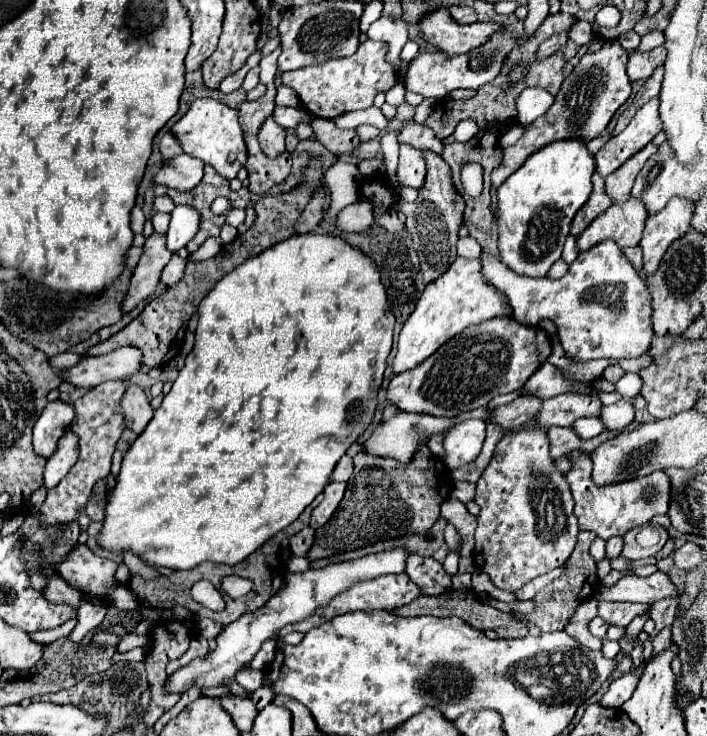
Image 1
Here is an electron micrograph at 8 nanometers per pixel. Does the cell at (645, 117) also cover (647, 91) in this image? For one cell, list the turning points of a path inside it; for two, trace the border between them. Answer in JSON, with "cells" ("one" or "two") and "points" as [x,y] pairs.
{"cells":"two","points":[[613,134],[618,135],[622,132],[634,117],[634,114],[648,100],[659,97]]}

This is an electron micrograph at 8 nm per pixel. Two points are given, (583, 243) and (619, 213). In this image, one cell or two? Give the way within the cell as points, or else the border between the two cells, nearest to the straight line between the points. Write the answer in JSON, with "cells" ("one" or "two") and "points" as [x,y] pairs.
{"cells":"one","points":[[597,225]]}

